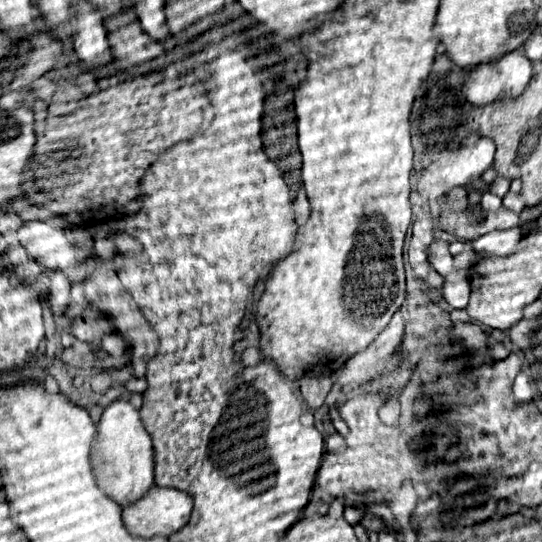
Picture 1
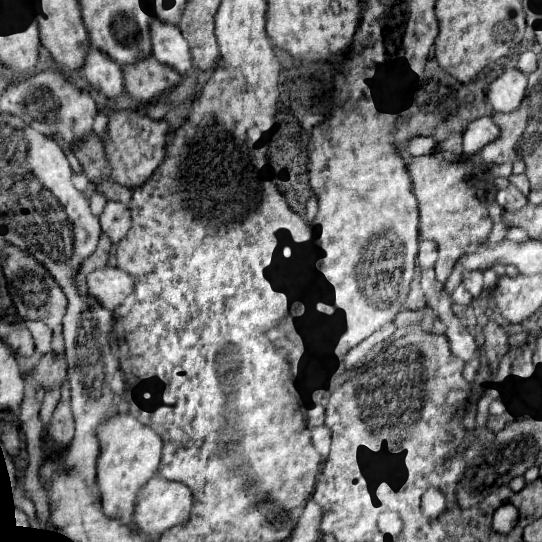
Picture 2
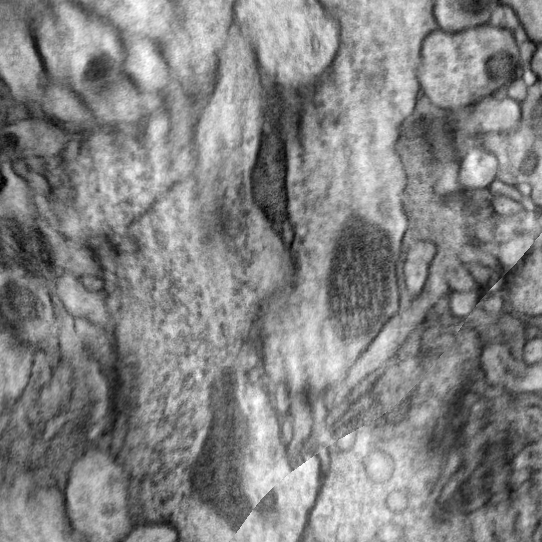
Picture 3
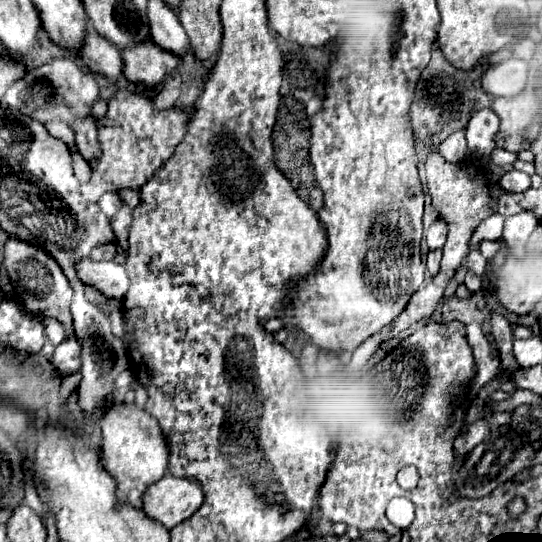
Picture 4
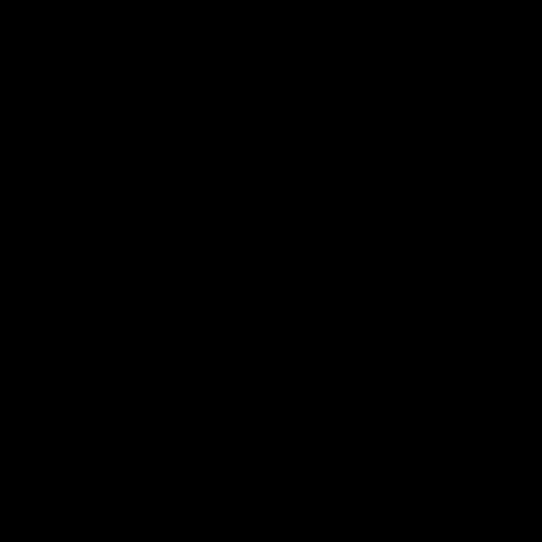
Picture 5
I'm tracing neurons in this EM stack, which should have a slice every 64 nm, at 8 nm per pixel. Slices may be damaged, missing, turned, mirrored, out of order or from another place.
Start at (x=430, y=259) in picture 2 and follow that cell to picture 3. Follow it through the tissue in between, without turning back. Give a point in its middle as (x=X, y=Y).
(x=421, y=253)

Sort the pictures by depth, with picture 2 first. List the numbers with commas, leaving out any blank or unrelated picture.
2, 4, 3, 1

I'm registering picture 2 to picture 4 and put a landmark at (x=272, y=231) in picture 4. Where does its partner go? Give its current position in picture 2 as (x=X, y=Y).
(x=266, y=239)

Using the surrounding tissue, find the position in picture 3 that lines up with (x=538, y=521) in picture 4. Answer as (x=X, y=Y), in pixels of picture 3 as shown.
(x=532, y=531)

